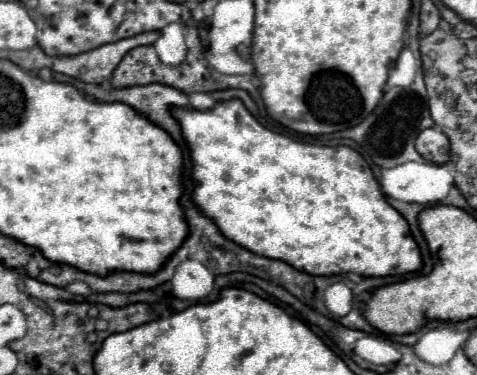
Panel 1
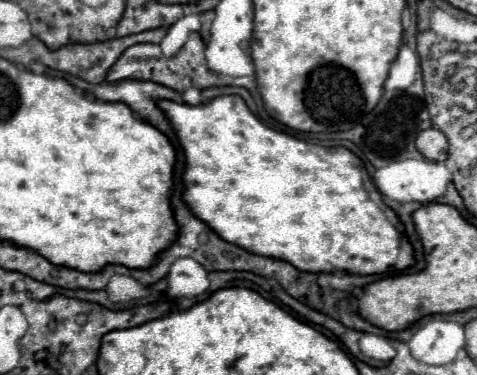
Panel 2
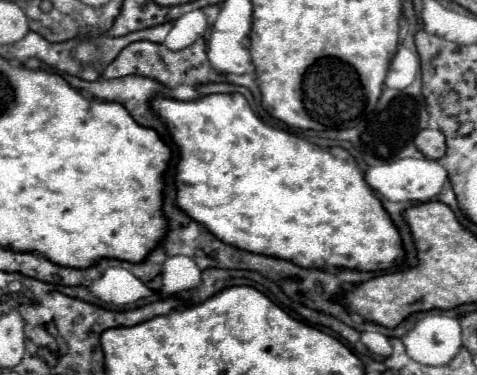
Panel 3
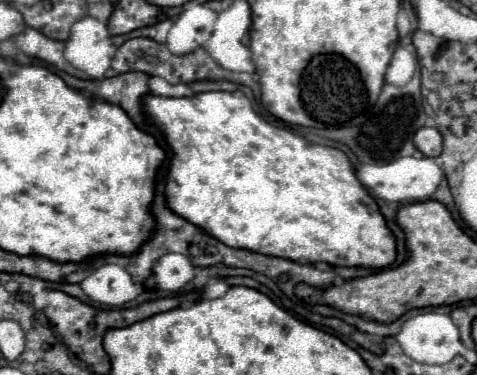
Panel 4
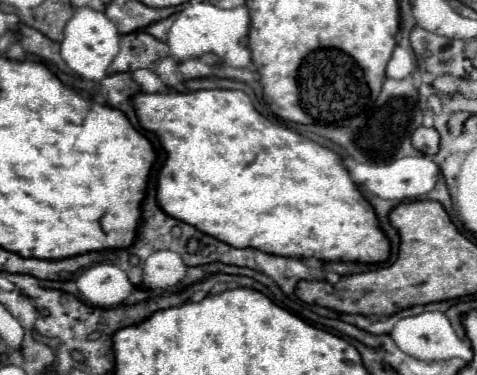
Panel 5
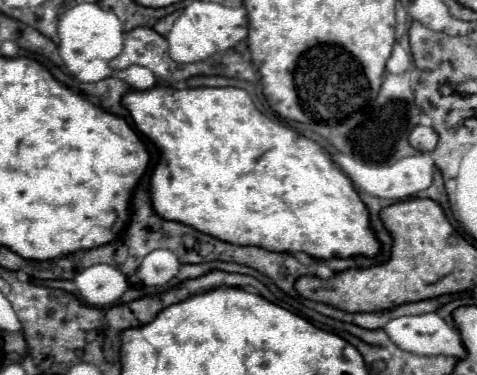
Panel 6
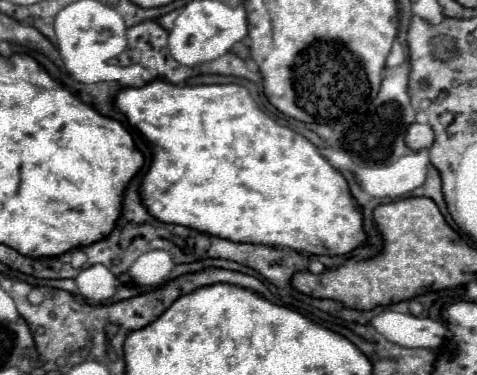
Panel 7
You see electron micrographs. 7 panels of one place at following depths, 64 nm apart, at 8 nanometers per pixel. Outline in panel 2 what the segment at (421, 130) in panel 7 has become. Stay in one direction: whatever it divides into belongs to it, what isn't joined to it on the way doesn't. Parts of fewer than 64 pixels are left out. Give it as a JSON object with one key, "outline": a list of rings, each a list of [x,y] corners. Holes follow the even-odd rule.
{"outline":[[[436,128],[422,130],[416,138],[416,148],[422,152],[424,158],[434,160],[434,162],[444,162],[448,156],[448,140]]]}

